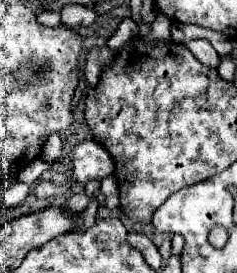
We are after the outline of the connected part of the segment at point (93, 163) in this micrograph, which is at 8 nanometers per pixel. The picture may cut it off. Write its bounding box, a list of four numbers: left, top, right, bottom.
[71,140,113,186]

